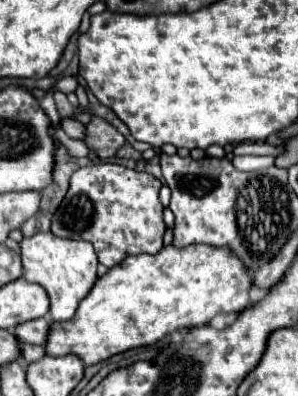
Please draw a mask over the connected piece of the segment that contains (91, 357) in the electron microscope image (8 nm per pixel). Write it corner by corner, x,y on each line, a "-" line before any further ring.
195,244
179,250
175,246
167,246
155,256
149,254
129,256
125,258
125,262
113,266
107,274
97,278
95,286
79,302
79,308
69,322
53,322
49,326
45,354
47,356
75,354
83,360
85,366
93,366
125,350
155,344
157,340
175,330
209,324
217,314
243,312
245,306
249,304
249,288
251,274
245,270
241,260
235,258
227,248

